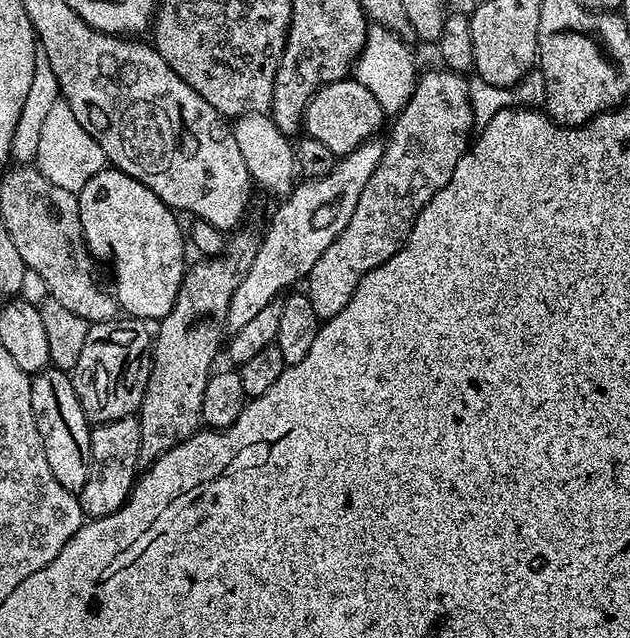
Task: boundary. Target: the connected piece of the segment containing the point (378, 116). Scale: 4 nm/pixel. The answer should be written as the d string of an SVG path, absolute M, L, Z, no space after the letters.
M348 77L325 84L312 97L303 114L302 126L305 131L307 127L306 134L310 138L333 149L336 157L342 157L353 153L365 140L378 136L383 119L385 120L385 113L381 109L381 101L377 101L377 97L373 97L373 93L369 93L369 89L365 89L365 85L361 85L358 79Z

